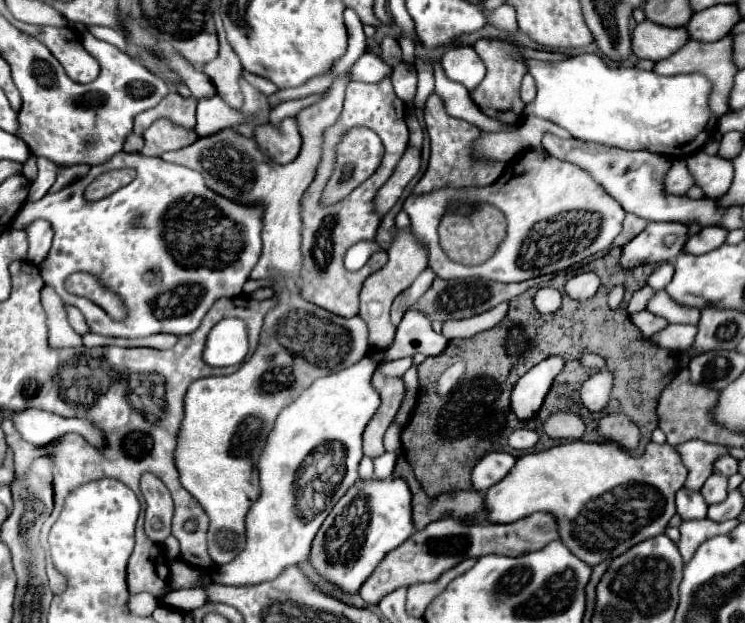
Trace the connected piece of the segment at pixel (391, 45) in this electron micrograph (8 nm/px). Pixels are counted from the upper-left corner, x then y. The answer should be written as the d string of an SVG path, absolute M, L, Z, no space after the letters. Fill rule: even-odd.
M383 39L383 41L381 41L381 49L383 49L381 59L383 59L387 65L395 67L395 65L401 61L401 51L399 51L399 45L395 45L395 39Z

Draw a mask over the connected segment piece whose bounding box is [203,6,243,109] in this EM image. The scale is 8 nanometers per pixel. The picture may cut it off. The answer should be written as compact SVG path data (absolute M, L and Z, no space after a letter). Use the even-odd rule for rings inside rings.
M216 7L213 11L214 21L217 21L217 29L219 29L219 55L217 59L209 61L207 65L203 65L203 73L211 77L211 81L217 87L217 95L227 101L231 107L241 109L243 105L243 93L239 87L239 79L241 79L241 63L237 53L233 51L233 47L229 45L227 37L225 37L225 29L220 16L220 7Z

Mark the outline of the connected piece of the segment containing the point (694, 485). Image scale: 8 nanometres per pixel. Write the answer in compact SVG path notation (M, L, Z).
M697 439L679 445L677 451L683 457L683 465L689 469L685 487L691 491L699 491L703 487L705 479L713 473L715 461L723 455L729 455L729 447L713 445L713 443L697 441Z

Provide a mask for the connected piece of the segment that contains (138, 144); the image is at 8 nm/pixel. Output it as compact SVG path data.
M131 133L129 137L127 137L127 141L125 141L125 145L123 145L123 151L127 151L127 153L139 153L143 149L143 137L141 135L137 135L137 133Z

